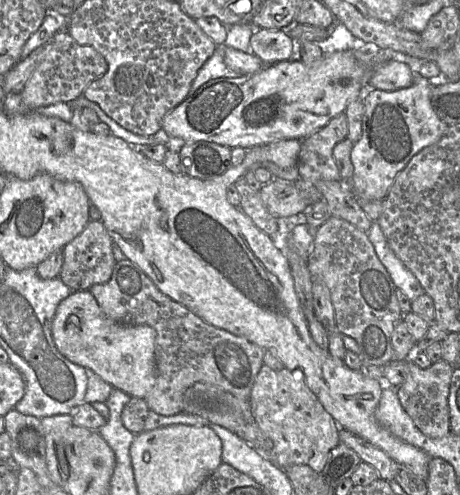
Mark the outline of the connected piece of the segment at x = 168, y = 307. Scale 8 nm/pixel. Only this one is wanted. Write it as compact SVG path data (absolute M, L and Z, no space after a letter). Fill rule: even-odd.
M118 261L109 281L90 288L104 314L121 325L148 325L156 331L155 360L157 379L144 398L149 410L163 416L182 413L182 398L187 388L197 382L222 388L241 400L249 400L256 376L263 366L265 349L224 329L208 324L185 306L163 294L154 282L132 261Z

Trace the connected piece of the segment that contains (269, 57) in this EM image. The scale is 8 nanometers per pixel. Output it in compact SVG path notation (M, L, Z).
M261 28L250 38L250 52L265 65L271 65L296 58L298 45L287 30Z

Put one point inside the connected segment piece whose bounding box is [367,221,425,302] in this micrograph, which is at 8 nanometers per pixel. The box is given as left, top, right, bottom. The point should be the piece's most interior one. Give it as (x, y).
(402, 277)

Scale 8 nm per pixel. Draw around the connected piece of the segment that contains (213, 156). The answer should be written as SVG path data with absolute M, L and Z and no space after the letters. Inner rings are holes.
M213 142L185 143L178 152L183 174L209 180L224 174L231 166L231 148Z

